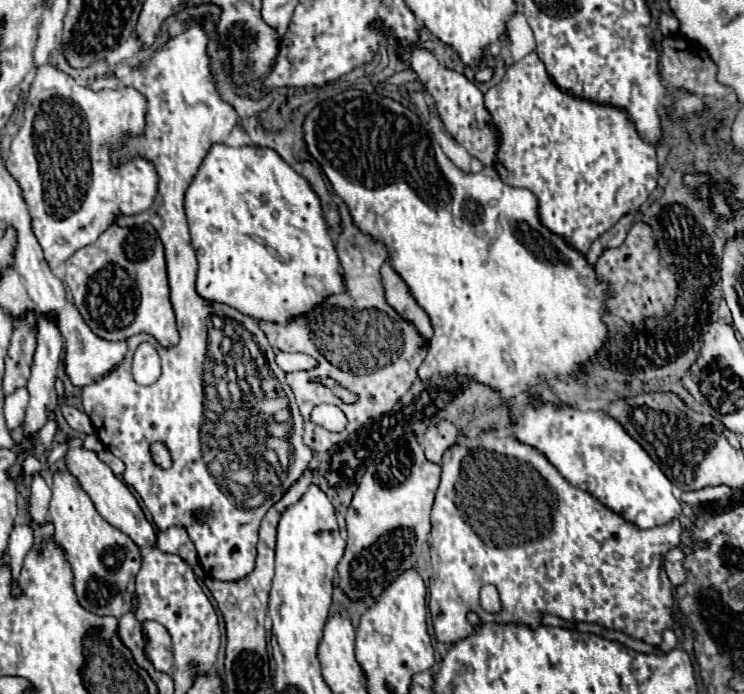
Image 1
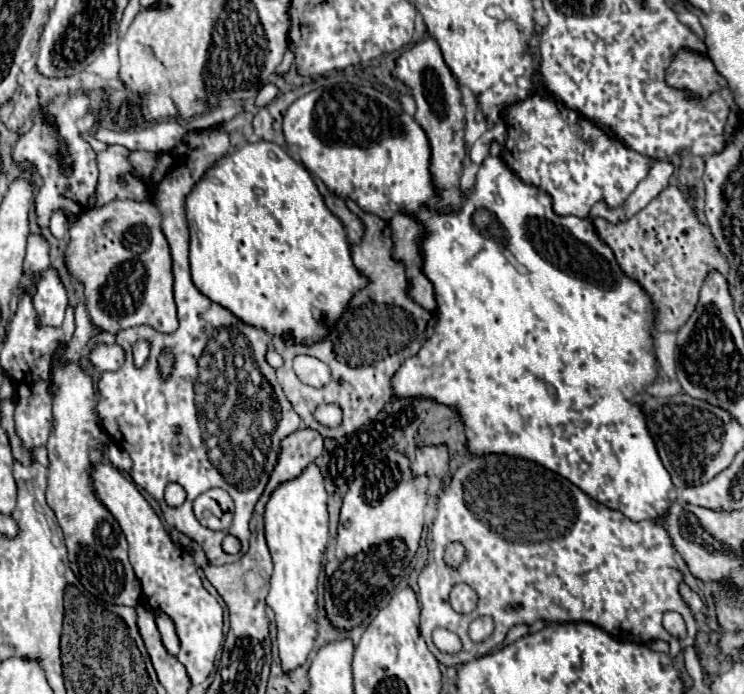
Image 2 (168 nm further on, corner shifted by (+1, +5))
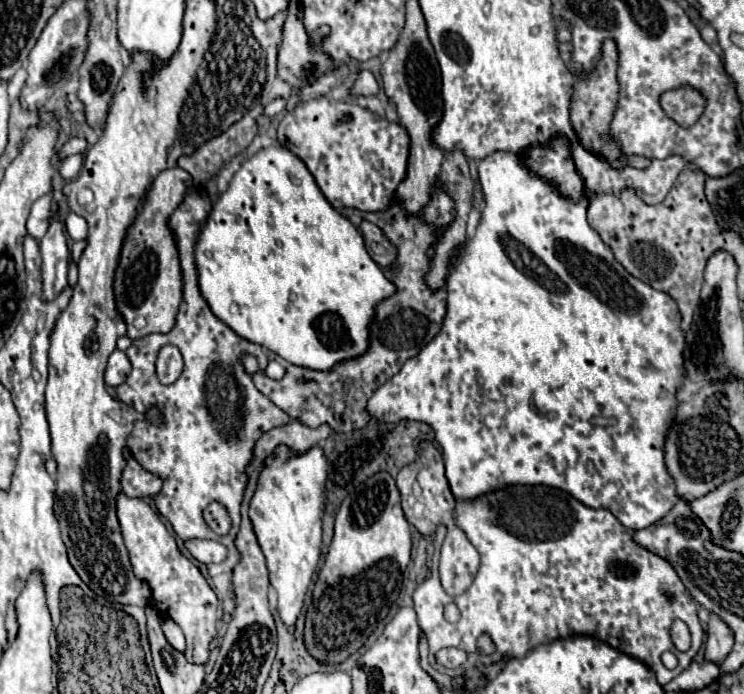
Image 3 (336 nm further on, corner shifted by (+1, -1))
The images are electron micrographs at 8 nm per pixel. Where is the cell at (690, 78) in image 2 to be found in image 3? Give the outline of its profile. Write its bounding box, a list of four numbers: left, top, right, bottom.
[660,85,706,127]

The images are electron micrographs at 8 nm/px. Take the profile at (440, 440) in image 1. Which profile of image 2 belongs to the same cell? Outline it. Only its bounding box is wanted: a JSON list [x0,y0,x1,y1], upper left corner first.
[412,447,448,479]

